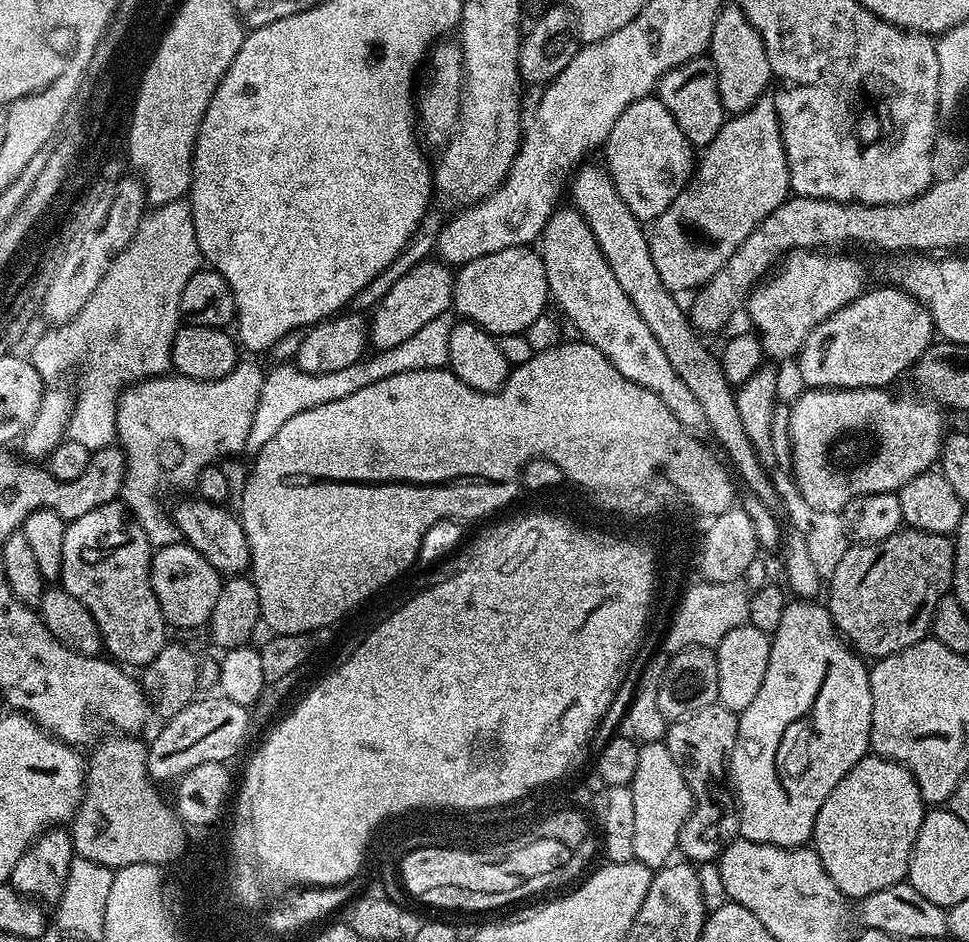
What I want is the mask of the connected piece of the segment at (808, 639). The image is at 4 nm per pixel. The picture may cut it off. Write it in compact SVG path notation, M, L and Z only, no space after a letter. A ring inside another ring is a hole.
M808 598L793 599L782 614L782 622L778 622L778 630L771 633L772 649L770 650L770 662L766 666L766 678L762 678L762 690L758 690L754 702L750 702L750 706L746 706L746 710L739 713L736 745L730 761L730 784L734 789L734 799L740 814L739 835L750 842L769 844L779 848L799 848L811 841L814 822L818 818L818 810L822 810L822 802L826 802L826 798L830 798L830 790L834 790L834 786L838 786L838 782L842 782L842 778L846 778L846 774L850 774L852 767L870 752L872 695L868 677L869 665L866 663L865 657L861 656L840 635L827 607L823 603L812 603L816 602Z

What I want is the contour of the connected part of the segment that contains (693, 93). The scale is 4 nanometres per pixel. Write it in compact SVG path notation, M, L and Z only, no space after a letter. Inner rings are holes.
M707 55L695 56L690 62L667 72L658 85L658 99L666 106L666 110L670 110L670 114L674 114L674 122L678 122L678 130L686 134L689 144L693 146L706 146L715 138L718 130L722 130L726 113L722 106L722 98L718 94L718 70Z

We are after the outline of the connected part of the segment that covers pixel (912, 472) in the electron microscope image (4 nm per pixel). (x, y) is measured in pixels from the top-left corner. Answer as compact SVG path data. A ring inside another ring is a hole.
M808 388L797 398L791 401L790 407L790 430L788 433L792 436L792 465L794 471L794 479L798 490L801 491L802 498L806 498L811 506L817 507L818 510L834 511L843 513L852 501L859 496L869 496L870 494L882 494L883 492L899 493L902 486L906 486L906 482L910 482L910 478L914 478L918 474L929 471L933 467L932 464L941 459L942 449L944 447L944 437L946 429L944 429L945 409L941 407L937 401L931 398L923 398L919 400L916 396L895 396L892 390L888 388Z

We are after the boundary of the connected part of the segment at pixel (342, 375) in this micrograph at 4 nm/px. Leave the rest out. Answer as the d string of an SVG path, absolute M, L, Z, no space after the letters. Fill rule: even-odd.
M445 314L426 322L422 330L417 330L406 342L393 348L382 348L373 351L371 355L360 361L355 368L334 370L334 374L306 374L297 368L295 363L280 364L277 368L268 368L266 383L258 398L258 406L254 414L254 422L250 426L247 451L259 452L278 430L282 430L282 422L290 422L294 414L302 414L302 410L314 410L314 406L322 406L326 402L334 402L338 398L346 398L354 387L370 386L382 378L394 378L394 374L406 374L410 370L434 370L445 367L450 354L450 330L454 320ZM372 356L372 357L371 357ZM352 376L356 381L352 381Z

